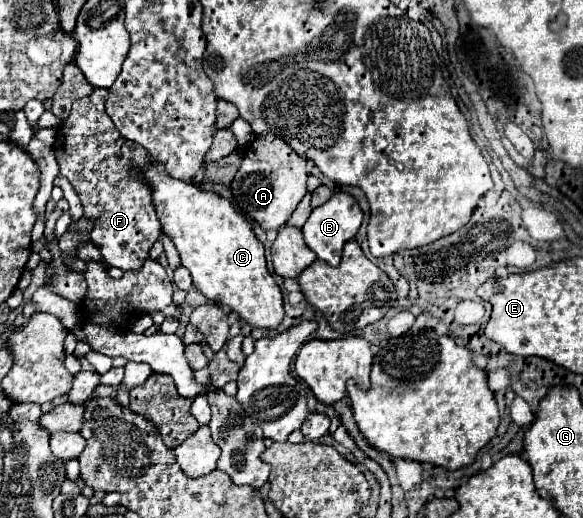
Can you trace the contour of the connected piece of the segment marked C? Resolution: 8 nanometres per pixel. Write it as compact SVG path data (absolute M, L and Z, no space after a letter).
M151 162L151 168L145 172L145 178L153 188L153 204L159 212L161 228L173 240L181 256L181 264L191 272L197 290L217 306L229 306L229 310L239 314L239 318L245 320L249 326L263 330L277 330L277 326L283 322L283 298L275 278L267 270L265 248L255 238L251 220L241 212L237 212L229 200L213 194L211 190L201 190L193 182L181 182L167 176L161 164Z

